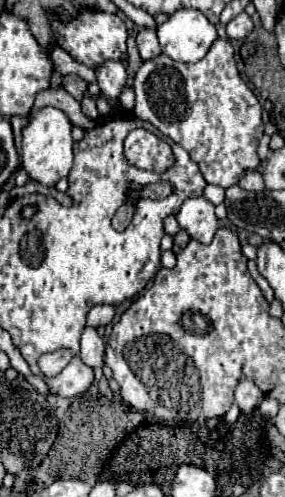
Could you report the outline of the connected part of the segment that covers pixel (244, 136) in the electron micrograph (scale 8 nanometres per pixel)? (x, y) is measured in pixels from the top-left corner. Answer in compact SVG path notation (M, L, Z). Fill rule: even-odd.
M217 38L209 52L195 64L171 60L167 54L143 62L135 76L135 116L151 122L163 136L183 146L197 162L209 184L229 188L247 170L259 166L257 144L263 136L261 104L255 92L241 80L233 46Z

